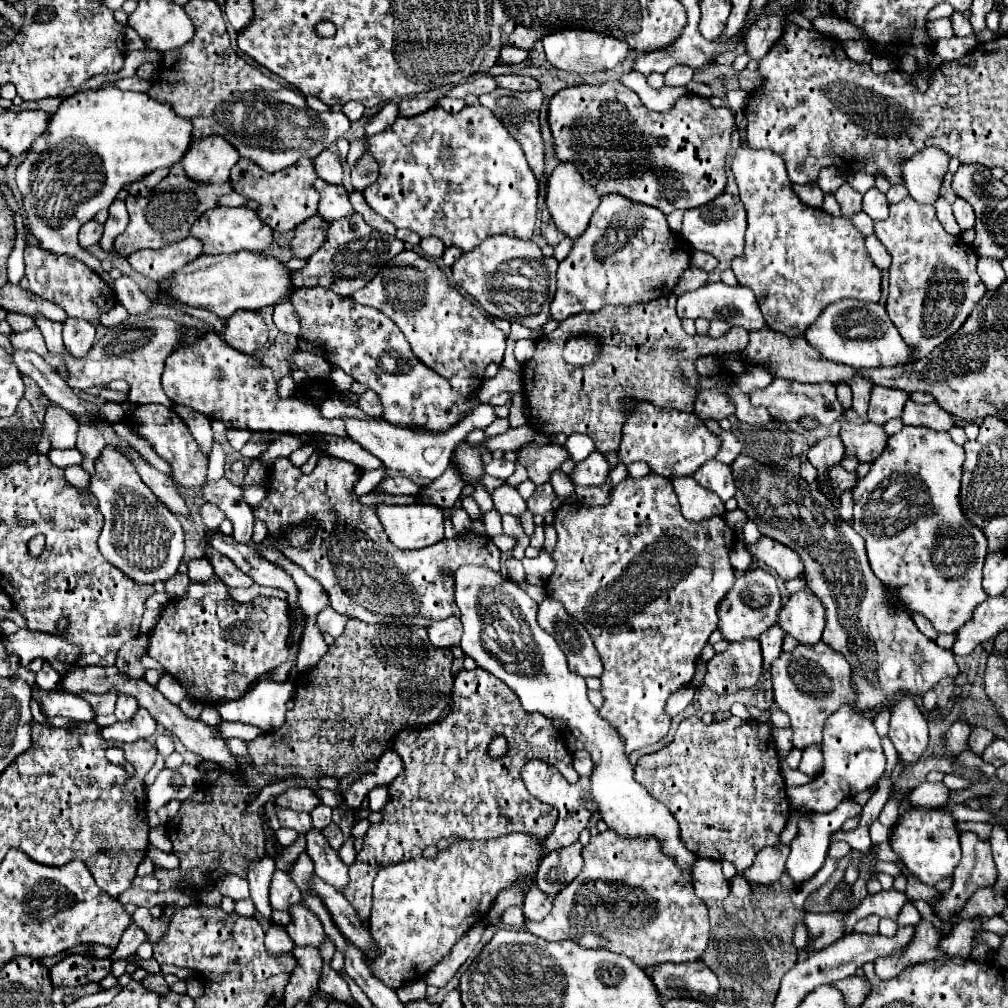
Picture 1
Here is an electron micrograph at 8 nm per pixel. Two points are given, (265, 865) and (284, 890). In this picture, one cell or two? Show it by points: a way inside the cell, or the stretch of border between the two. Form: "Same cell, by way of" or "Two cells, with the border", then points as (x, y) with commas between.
Two cells, with the border (274, 909), (271, 906), (270, 901), (270, 885), (276, 869)

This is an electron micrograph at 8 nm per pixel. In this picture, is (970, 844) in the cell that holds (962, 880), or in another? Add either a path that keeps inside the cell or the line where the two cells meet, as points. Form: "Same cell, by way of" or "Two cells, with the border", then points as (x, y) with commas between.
Same cell, by way of (970, 862)

